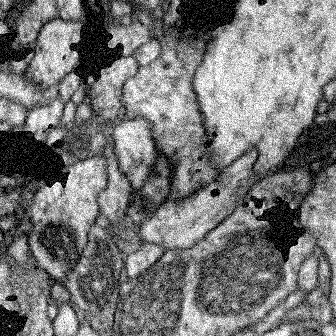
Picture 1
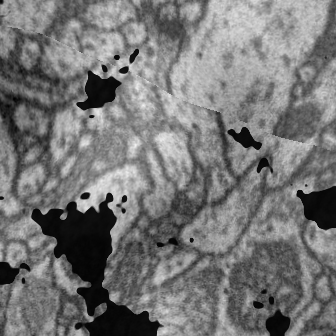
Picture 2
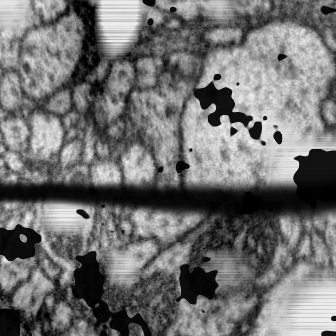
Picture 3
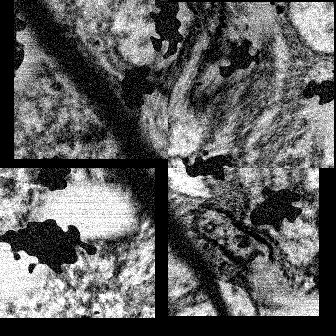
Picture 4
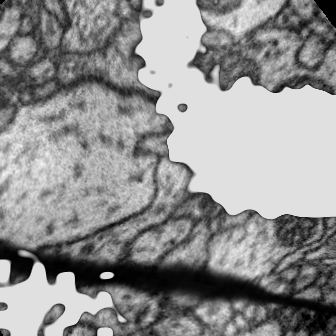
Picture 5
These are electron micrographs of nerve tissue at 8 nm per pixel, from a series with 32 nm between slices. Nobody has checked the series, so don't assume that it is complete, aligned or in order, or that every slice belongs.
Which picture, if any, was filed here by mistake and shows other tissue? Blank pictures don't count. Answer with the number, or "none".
4

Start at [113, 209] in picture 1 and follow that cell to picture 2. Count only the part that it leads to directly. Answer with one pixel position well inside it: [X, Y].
[157, 204]

